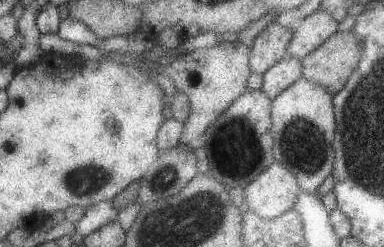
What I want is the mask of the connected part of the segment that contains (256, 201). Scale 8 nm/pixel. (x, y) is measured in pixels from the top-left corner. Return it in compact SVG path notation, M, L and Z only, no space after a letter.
M278 161L244 189L249 209L270 219L292 210L301 191L296 176Z

